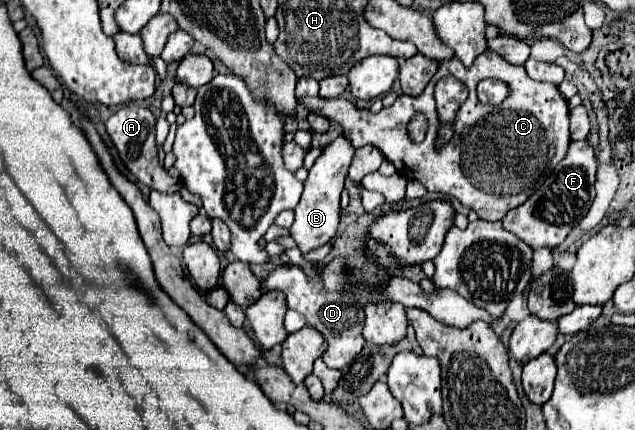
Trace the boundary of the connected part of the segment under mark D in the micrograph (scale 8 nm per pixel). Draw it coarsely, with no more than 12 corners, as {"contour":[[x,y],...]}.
{"contour":[[278,267],[264,287],[286,293],[328,341],[330,369],[362,351],[364,311],[300,267]]}

